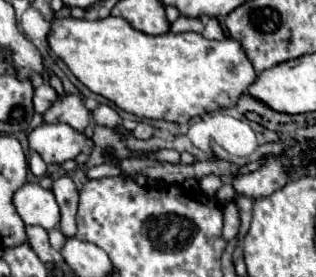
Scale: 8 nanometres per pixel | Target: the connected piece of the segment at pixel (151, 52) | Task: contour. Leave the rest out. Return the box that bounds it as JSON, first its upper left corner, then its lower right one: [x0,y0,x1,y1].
[48,17,258,123]

